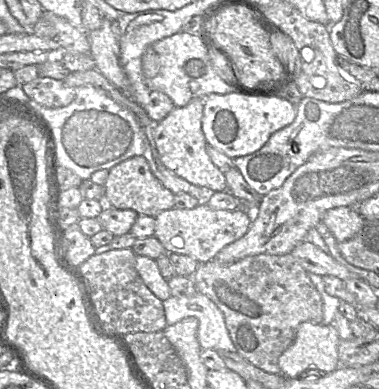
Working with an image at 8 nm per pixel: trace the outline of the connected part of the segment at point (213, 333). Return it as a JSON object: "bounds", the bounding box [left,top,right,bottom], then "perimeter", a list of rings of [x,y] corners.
{"bounds":[162,292,236,352],"perimeter":[[[196,292],[186,297],[170,296],[162,302],[167,326],[186,317],[195,317],[198,320],[197,339],[202,349],[236,352],[223,313],[207,296]]]}

